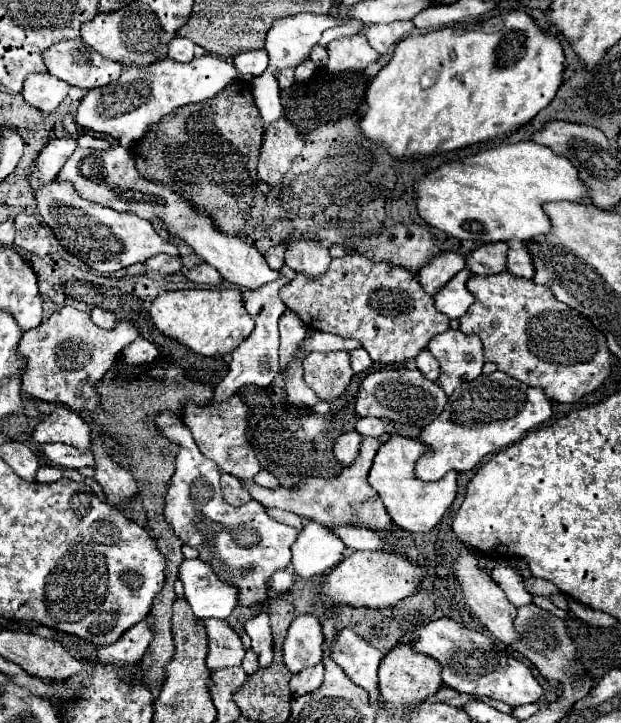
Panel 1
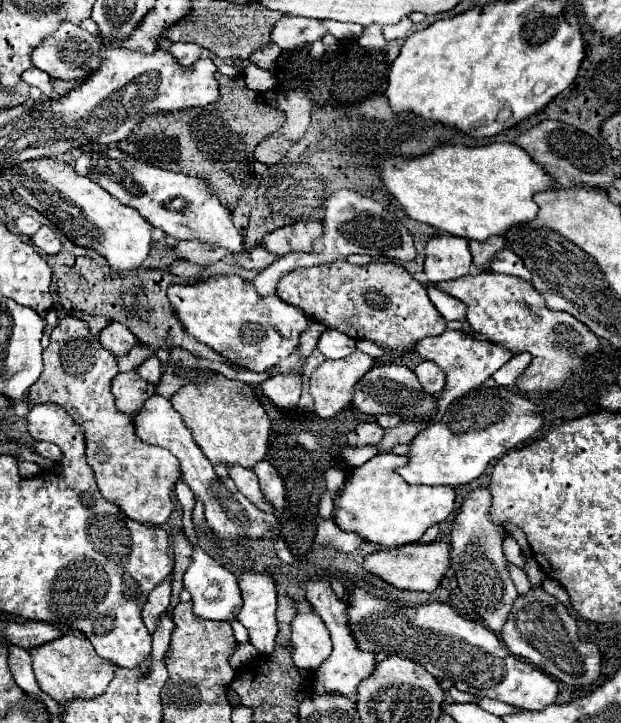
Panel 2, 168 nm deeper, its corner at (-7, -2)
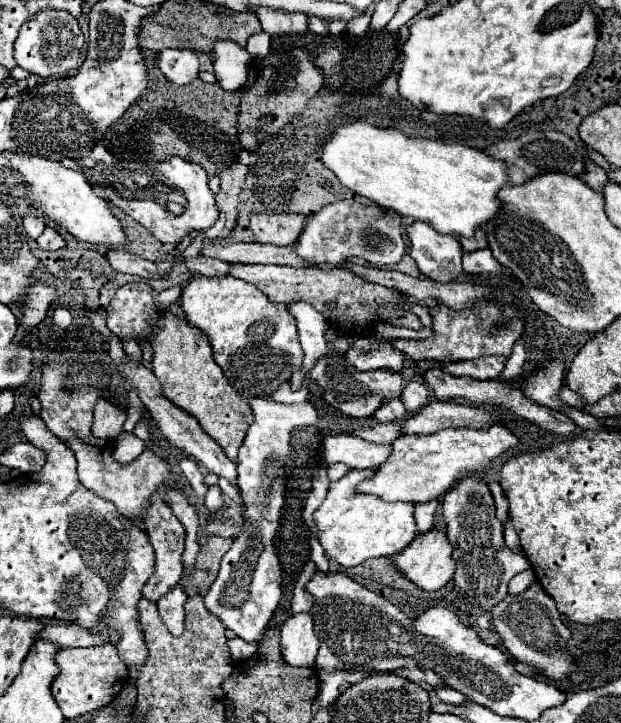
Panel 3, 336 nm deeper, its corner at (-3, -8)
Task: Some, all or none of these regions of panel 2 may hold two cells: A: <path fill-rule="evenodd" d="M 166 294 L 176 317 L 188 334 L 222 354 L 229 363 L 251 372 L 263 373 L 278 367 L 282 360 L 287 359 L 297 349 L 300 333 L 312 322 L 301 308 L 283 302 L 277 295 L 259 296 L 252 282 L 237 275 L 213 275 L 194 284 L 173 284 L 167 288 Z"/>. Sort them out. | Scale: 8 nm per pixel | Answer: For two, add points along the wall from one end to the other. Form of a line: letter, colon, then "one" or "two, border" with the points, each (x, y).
A: one

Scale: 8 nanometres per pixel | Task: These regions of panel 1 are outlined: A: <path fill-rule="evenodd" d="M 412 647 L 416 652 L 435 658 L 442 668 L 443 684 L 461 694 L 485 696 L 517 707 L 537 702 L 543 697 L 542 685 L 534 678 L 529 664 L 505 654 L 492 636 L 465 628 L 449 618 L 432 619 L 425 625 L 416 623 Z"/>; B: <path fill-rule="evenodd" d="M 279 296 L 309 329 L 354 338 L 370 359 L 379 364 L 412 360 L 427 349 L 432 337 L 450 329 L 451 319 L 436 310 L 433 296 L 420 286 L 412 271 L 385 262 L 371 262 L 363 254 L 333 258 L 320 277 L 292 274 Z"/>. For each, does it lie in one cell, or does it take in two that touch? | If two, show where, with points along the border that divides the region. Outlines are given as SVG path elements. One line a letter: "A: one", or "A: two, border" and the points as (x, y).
A: one
B: one

